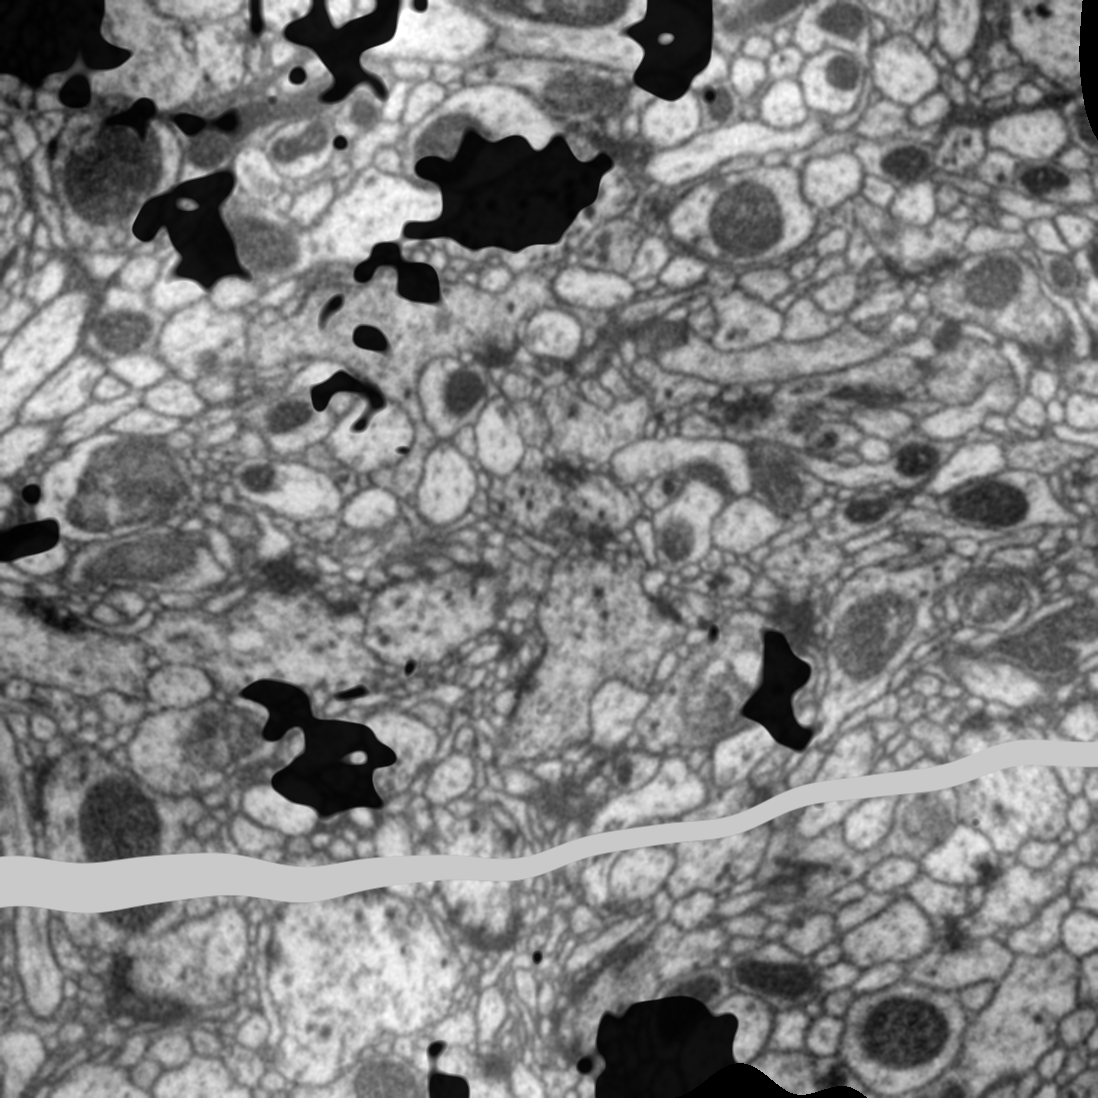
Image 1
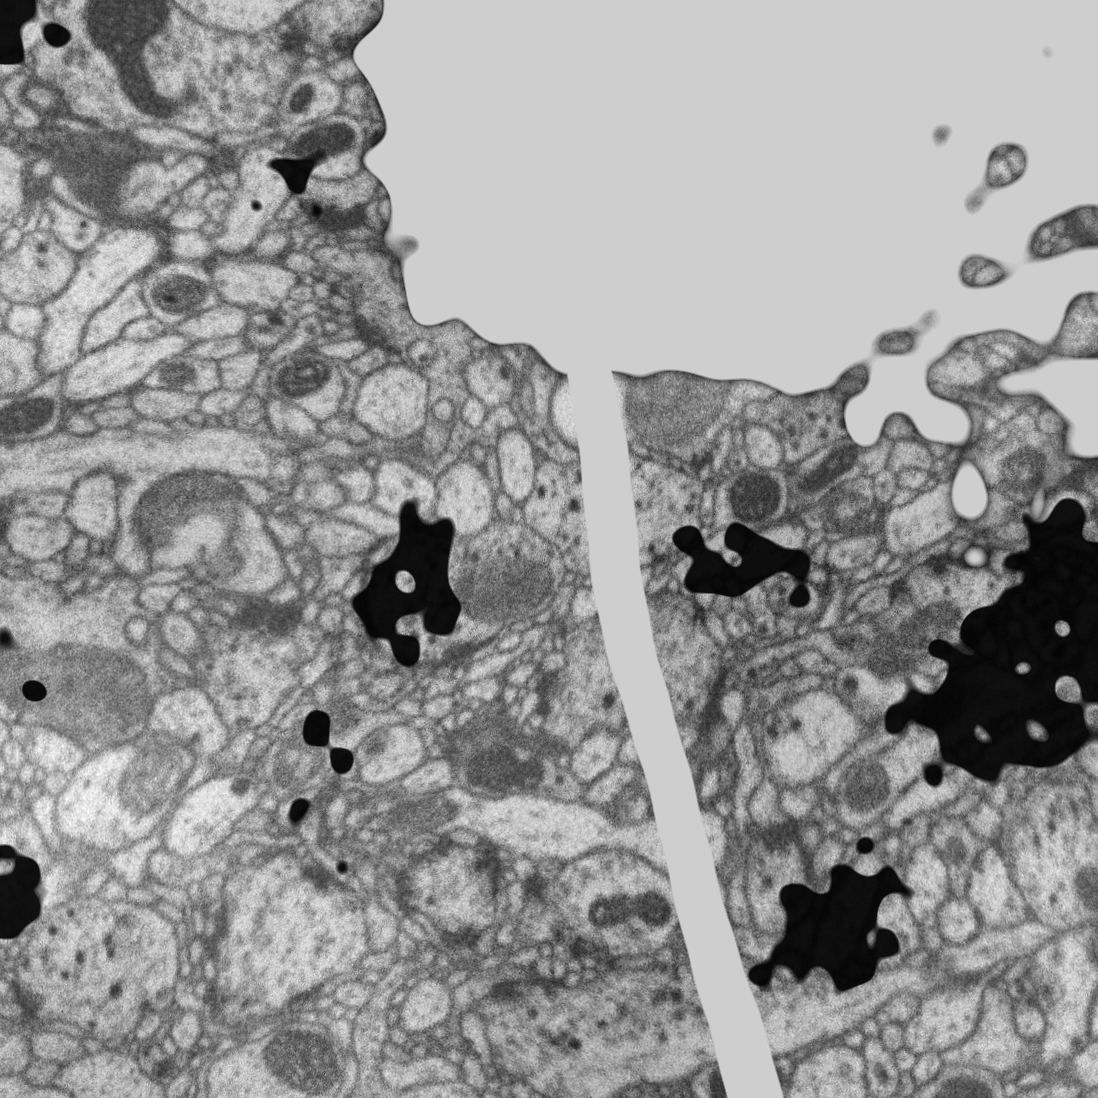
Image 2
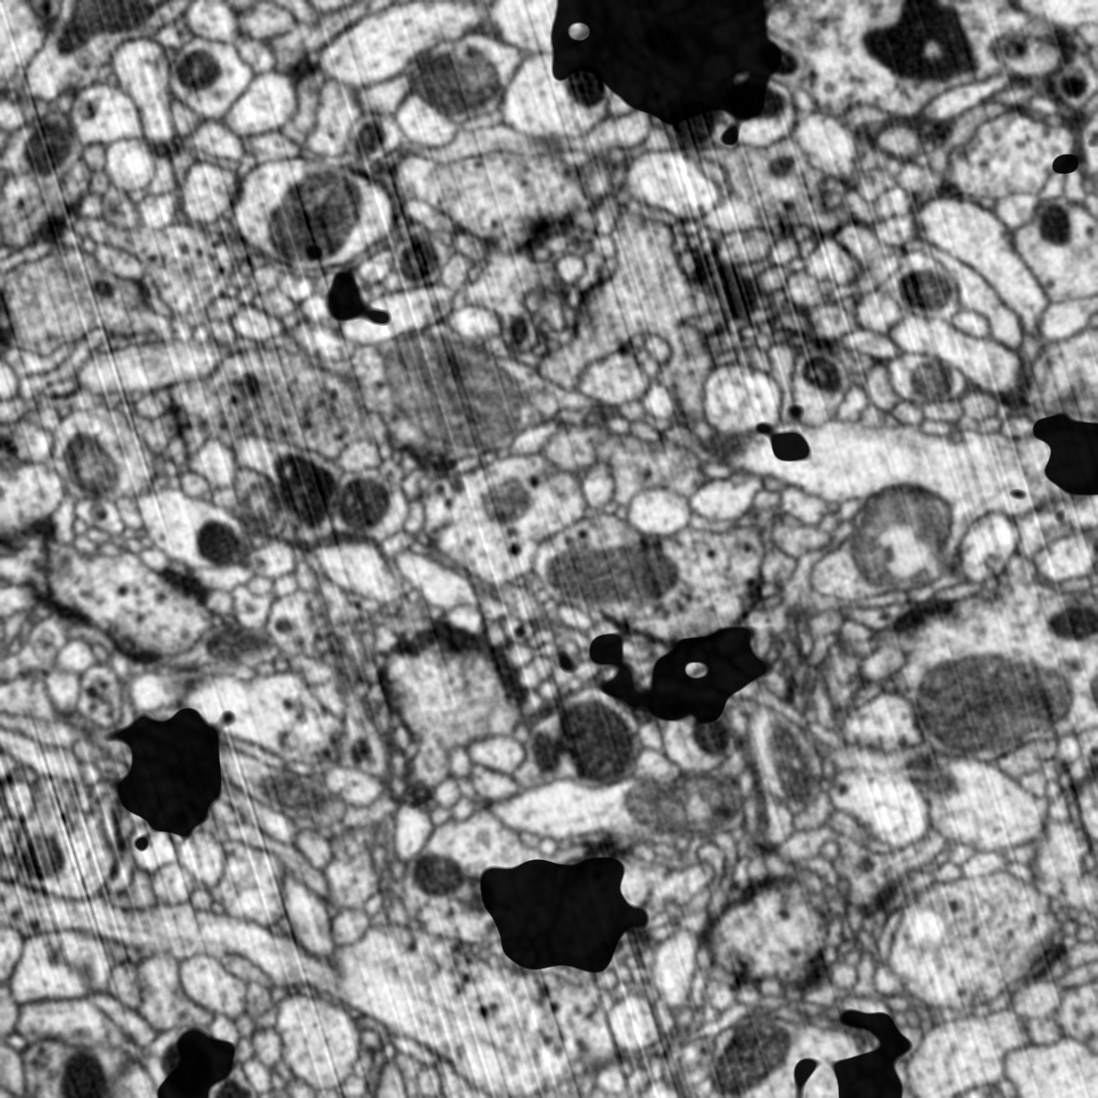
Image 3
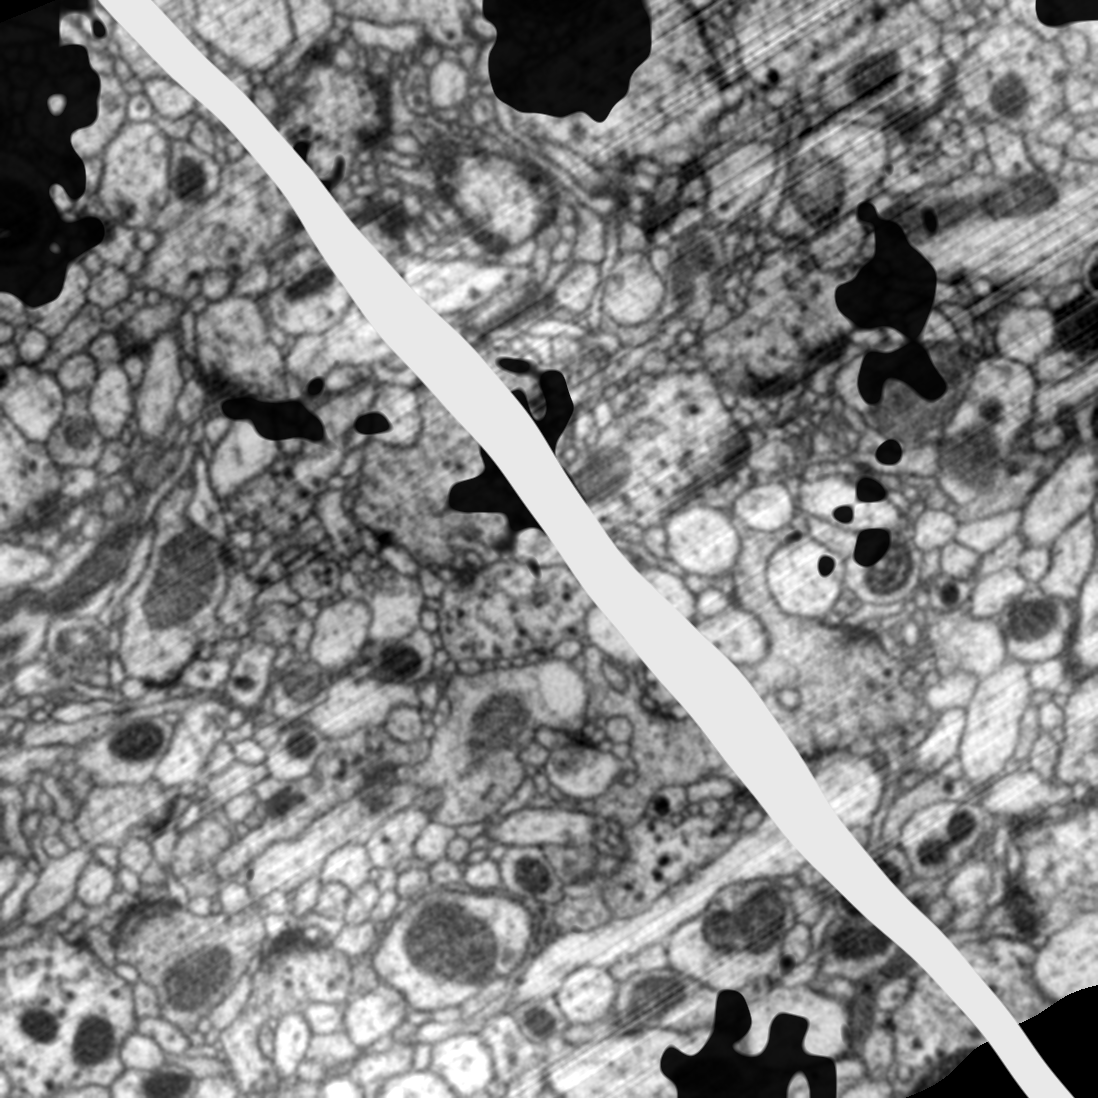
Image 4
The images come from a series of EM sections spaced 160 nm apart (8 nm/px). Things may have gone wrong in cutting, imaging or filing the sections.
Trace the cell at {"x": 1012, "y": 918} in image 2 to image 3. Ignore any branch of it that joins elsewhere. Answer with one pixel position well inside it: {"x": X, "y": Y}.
{"x": 152, "y": 848}

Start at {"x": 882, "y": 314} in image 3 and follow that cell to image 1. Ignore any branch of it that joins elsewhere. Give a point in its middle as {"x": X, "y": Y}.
{"x": 142, "y": 370}

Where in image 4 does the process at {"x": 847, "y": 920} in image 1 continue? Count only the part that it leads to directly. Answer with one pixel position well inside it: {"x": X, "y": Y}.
{"x": 75, "y": 340}

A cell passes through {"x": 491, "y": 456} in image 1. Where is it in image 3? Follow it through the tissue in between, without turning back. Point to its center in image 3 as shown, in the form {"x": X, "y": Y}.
{"x": 596, "y": 487}

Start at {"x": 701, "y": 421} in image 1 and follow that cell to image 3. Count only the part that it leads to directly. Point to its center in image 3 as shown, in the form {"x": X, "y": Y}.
{"x": 362, "y": 456}

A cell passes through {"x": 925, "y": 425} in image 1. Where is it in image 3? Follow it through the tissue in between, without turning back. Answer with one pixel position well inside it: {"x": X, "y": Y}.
{"x": 214, "y": 461}

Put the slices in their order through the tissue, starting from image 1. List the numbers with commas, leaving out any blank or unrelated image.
1, 4, 2, 3

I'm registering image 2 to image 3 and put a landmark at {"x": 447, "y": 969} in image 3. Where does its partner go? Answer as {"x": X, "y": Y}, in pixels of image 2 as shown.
{"x": 632, "y": 998}

